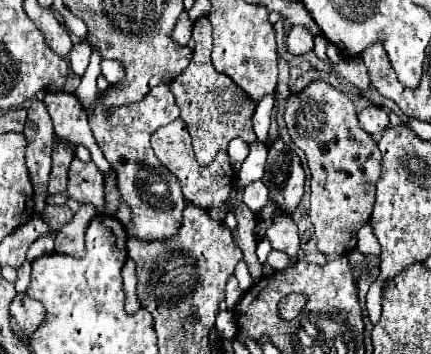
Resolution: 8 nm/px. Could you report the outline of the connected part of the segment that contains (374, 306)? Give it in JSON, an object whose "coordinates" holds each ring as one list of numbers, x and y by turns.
{"coordinates":[[382,281,374,283,366,295,366,313,368,313,368,319,372,325,378,323,380,311,382,311]]}

